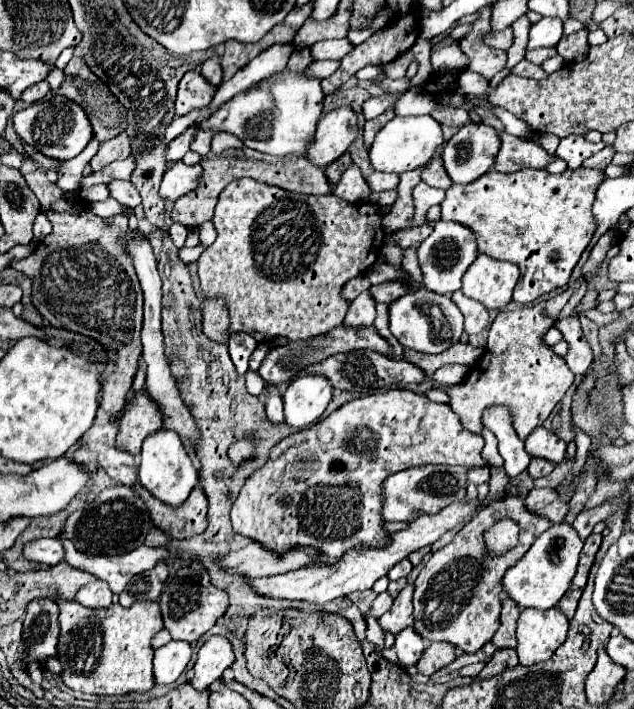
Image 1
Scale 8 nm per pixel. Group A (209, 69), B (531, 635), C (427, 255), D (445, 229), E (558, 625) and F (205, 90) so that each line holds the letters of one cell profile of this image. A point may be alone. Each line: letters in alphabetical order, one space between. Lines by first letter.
A
B E
C D
F

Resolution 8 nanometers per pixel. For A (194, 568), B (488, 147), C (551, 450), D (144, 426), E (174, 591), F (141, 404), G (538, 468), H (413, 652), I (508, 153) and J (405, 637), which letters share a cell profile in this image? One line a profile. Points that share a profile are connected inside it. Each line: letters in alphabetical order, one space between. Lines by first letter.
A E
B
C
D F
G
H J
I

